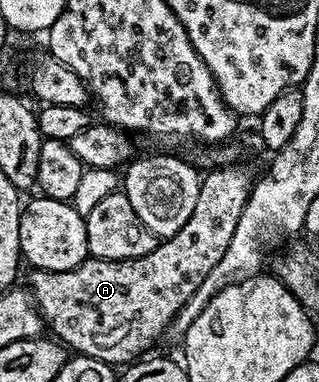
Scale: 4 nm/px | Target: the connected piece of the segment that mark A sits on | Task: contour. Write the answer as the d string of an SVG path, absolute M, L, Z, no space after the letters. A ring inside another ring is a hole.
M238 167L211 169L201 179L197 206L194 207L189 221L172 237L161 239L156 244L157 248L145 256L136 254L130 260L89 258L76 268L65 272L29 271L27 287L47 331L49 328L53 332L49 333L73 353L98 358L113 366L127 365L144 354L139 352L146 351L164 331L169 331L172 319L178 314L178 310L182 310L190 294L194 294L194 290L202 286L206 274L210 274L210 270L214 270L214 266L222 262L222 254L226 254L226 246L230 246L230 238L234 238L238 218L246 206L248 194L252 191L254 183L254 176L246 169Z

